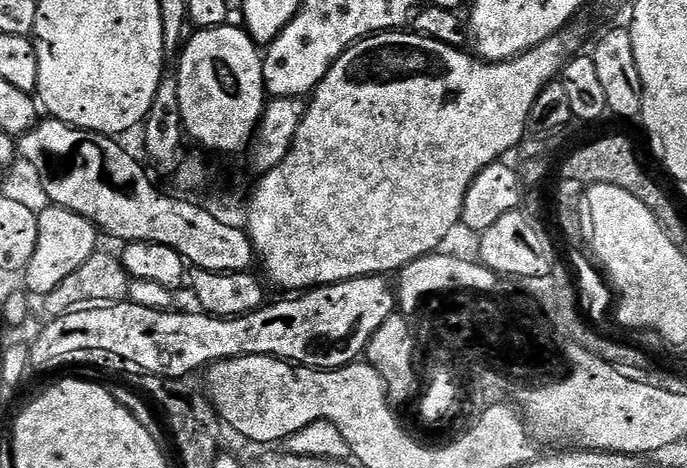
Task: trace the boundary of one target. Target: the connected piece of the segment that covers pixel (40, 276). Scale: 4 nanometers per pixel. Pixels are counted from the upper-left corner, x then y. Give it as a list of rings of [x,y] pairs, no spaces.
[[[49,206],[38,213],[38,246],[34,246],[34,258],[30,258],[27,268],[22,273],[27,291],[33,297],[43,298],[49,296],[58,286],[58,282],[63,282],[98,251],[96,236],[98,229],[95,224],[90,223],[82,214],[74,214],[65,208]]]

